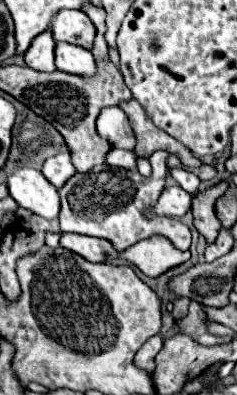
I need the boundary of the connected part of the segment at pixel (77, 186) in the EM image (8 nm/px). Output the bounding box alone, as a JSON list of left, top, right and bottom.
[61,151,191,251]

